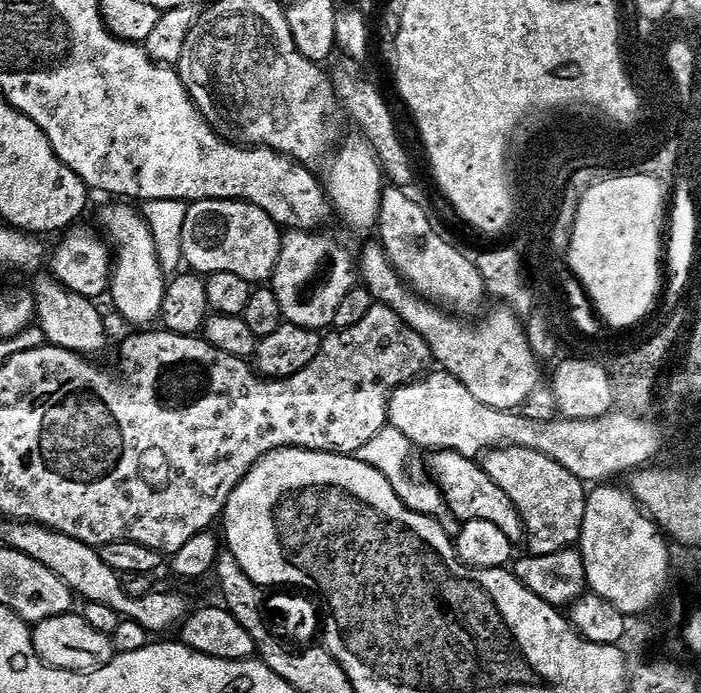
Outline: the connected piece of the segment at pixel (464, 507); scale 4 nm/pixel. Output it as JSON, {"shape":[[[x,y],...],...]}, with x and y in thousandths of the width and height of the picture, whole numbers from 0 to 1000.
{"shape":[[[626,649],[618,651],[612,658],[616,659],[611,664],[611,681],[622,691],[621,703],[633,717],[635,726],[642,730],[652,750],[705,753],[705,759],[710,759],[710,765],[716,765],[716,771],[722,771],[722,776],[728,776],[733,788],[749,784],[750,763],[742,737],[736,734],[733,724],[728,724],[722,707],[716,707],[716,701],[710,701],[710,696],[705,696],[705,690],[699,690],[699,684],[693,684],[675,659]]]}

